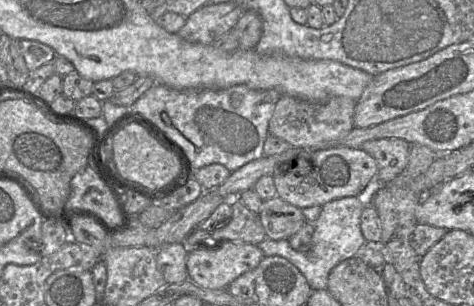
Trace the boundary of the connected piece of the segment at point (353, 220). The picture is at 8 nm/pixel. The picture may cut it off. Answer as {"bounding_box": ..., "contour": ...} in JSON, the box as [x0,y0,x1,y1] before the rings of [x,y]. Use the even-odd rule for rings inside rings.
{"bounding_box":[257,193,372,289],"contour":[[[372,193],[368,196],[348,196],[330,201],[322,206],[321,213],[313,223],[314,233],[310,248],[306,252],[293,249],[289,240],[271,240],[266,238],[257,246],[265,256],[281,256],[304,275],[311,289],[327,289],[328,276],[331,270],[343,260],[359,255],[367,243],[361,228],[360,217],[364,207],[371,203]]]}

